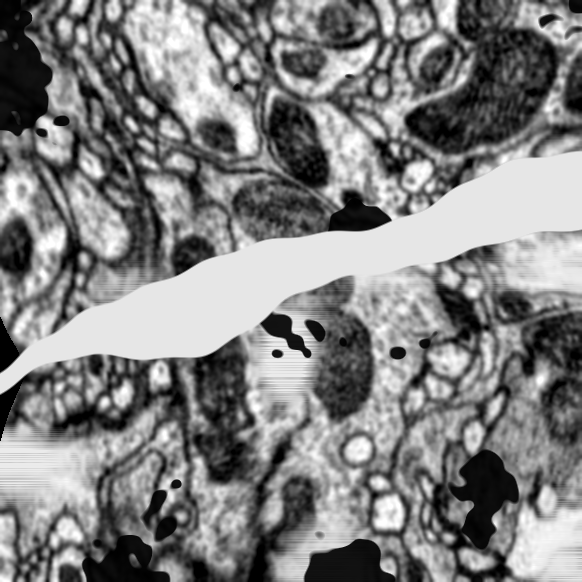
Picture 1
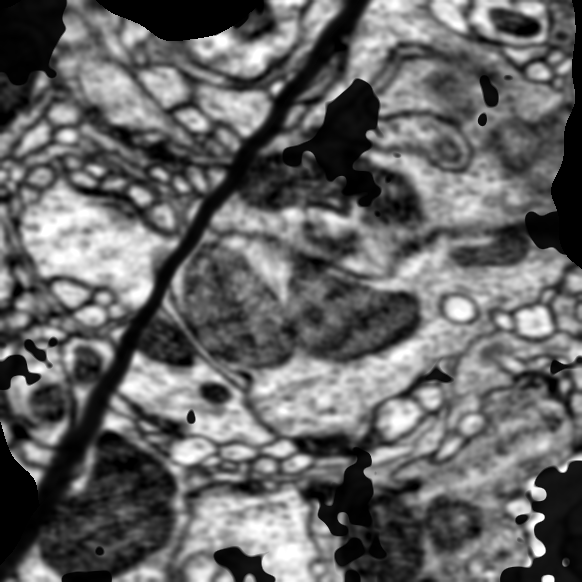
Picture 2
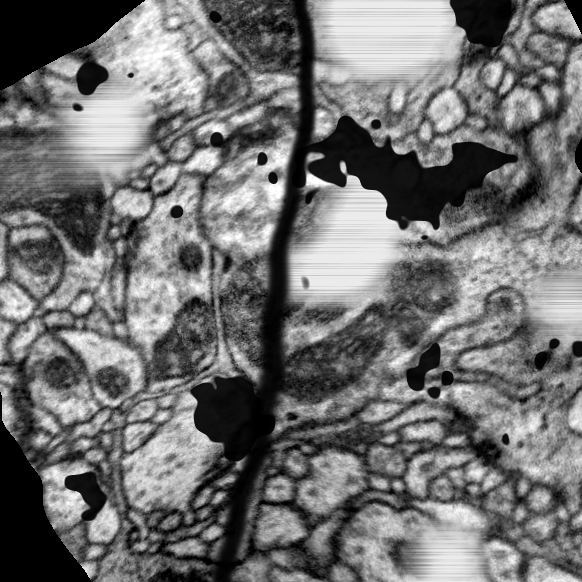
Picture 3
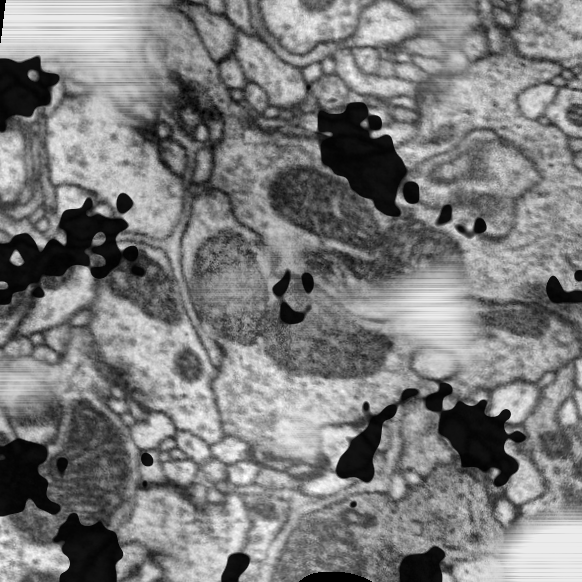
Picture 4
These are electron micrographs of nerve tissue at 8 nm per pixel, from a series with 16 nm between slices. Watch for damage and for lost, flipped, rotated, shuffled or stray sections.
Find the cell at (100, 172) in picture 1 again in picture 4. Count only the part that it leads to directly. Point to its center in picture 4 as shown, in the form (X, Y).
(230, 69)

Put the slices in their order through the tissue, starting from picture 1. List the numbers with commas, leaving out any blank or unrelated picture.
1, 2, 3, 4

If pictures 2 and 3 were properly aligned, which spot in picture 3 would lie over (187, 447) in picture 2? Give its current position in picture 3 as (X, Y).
(131, 209)

